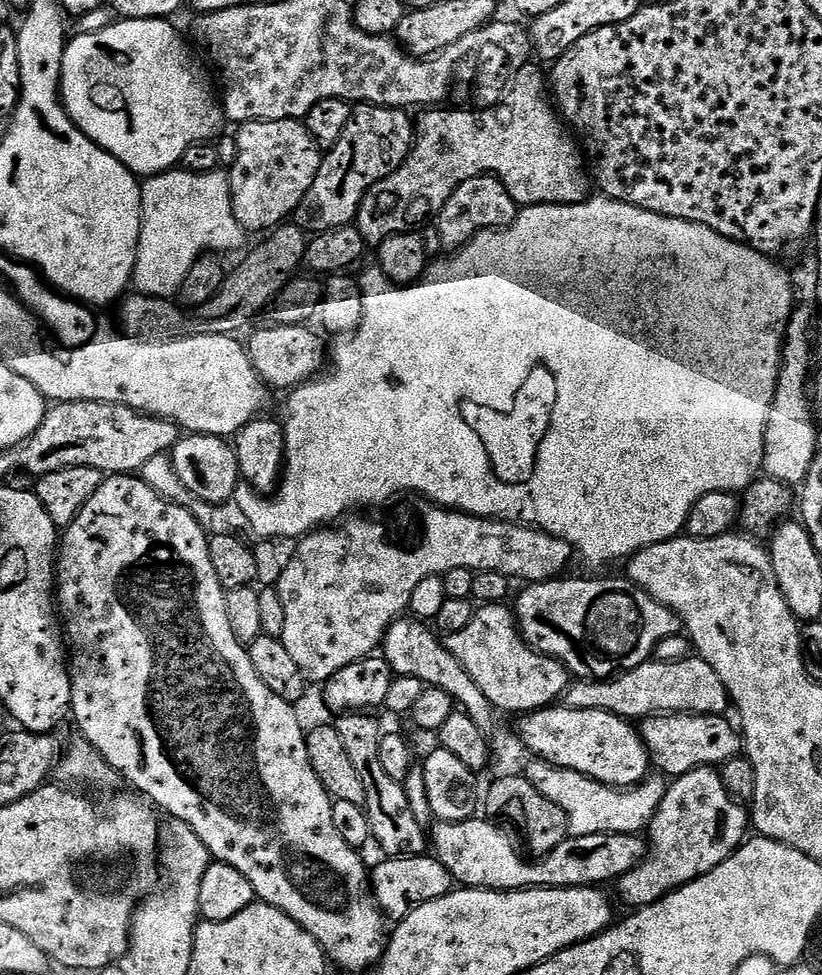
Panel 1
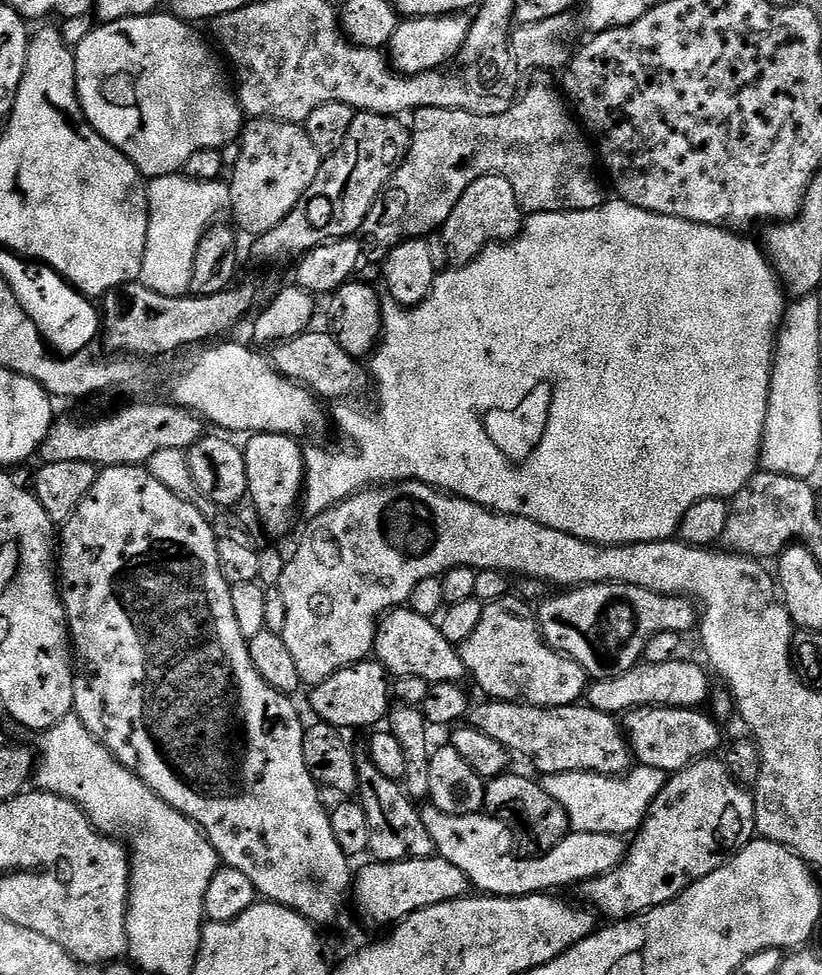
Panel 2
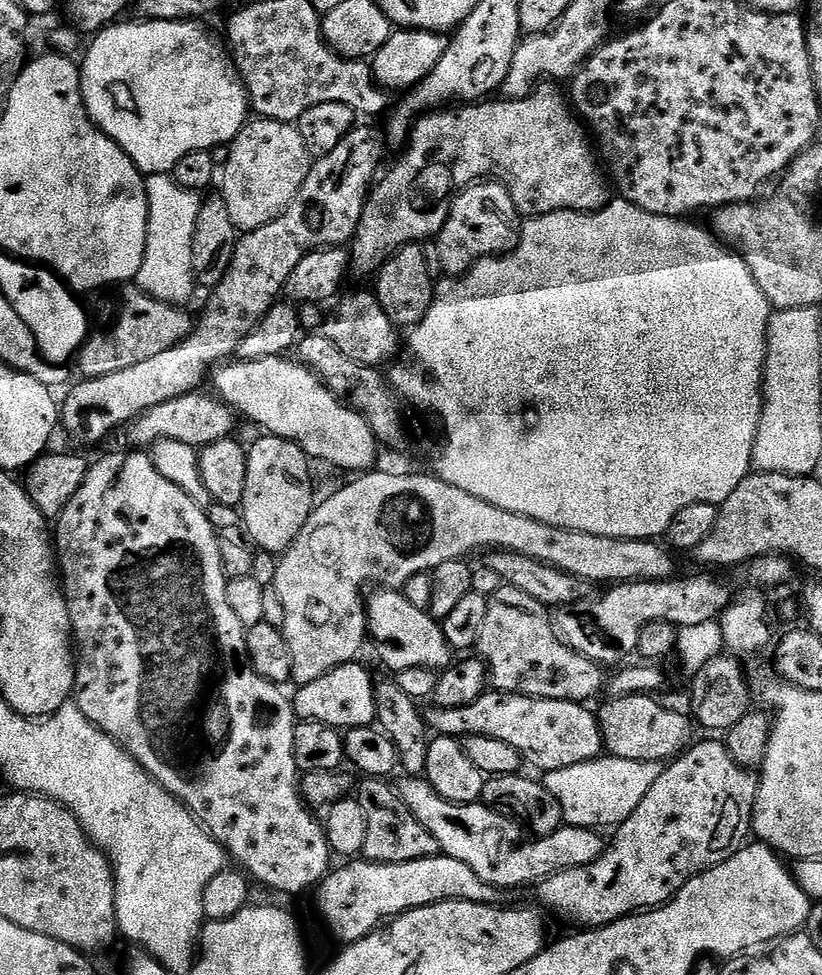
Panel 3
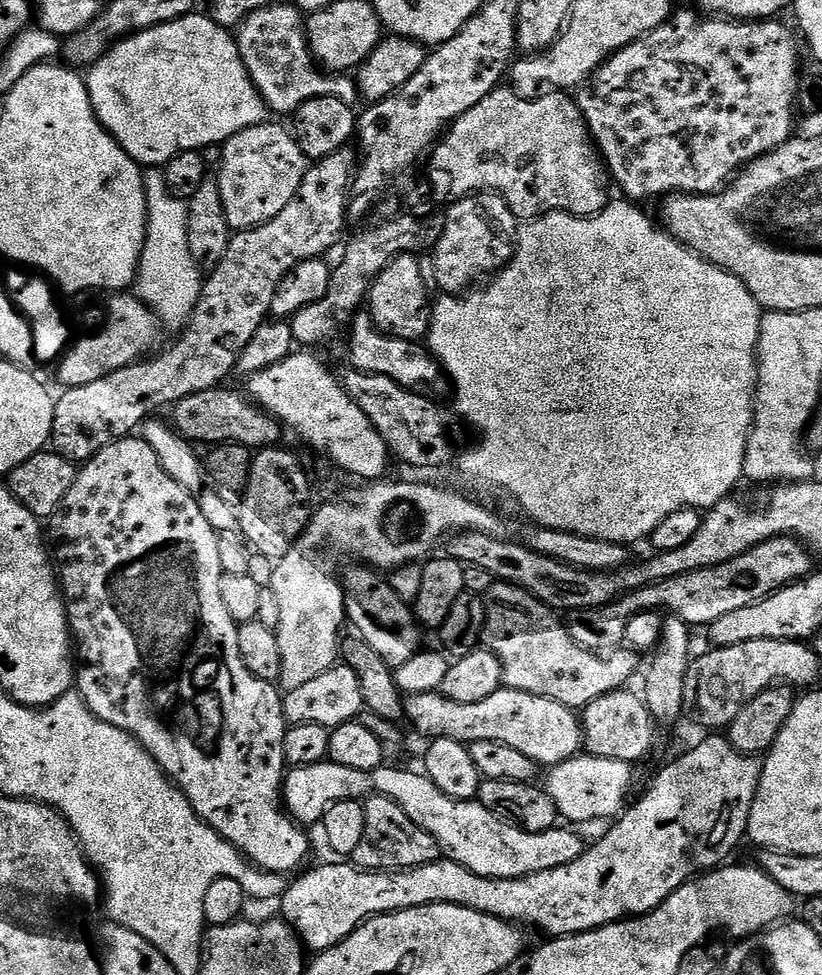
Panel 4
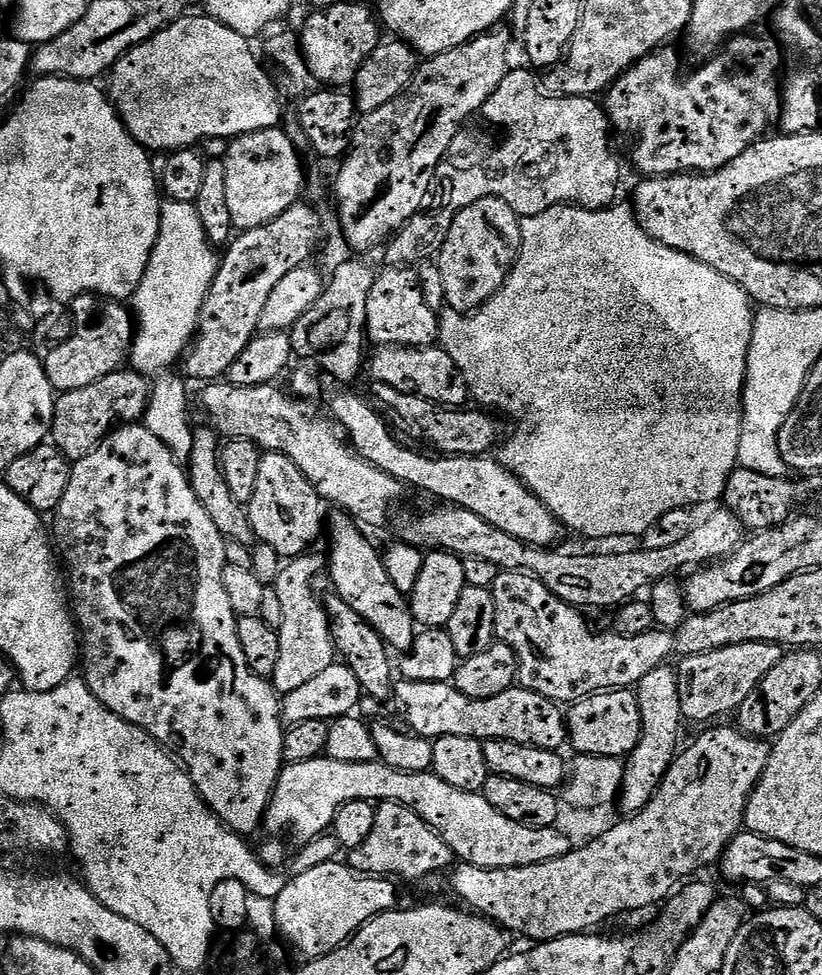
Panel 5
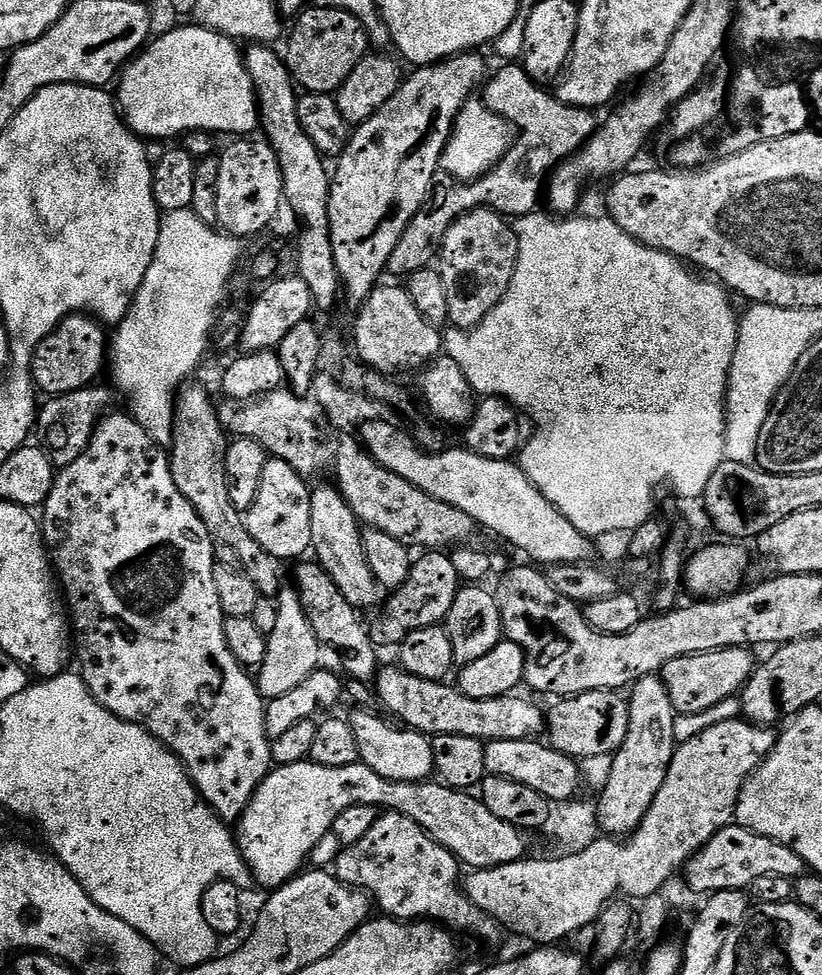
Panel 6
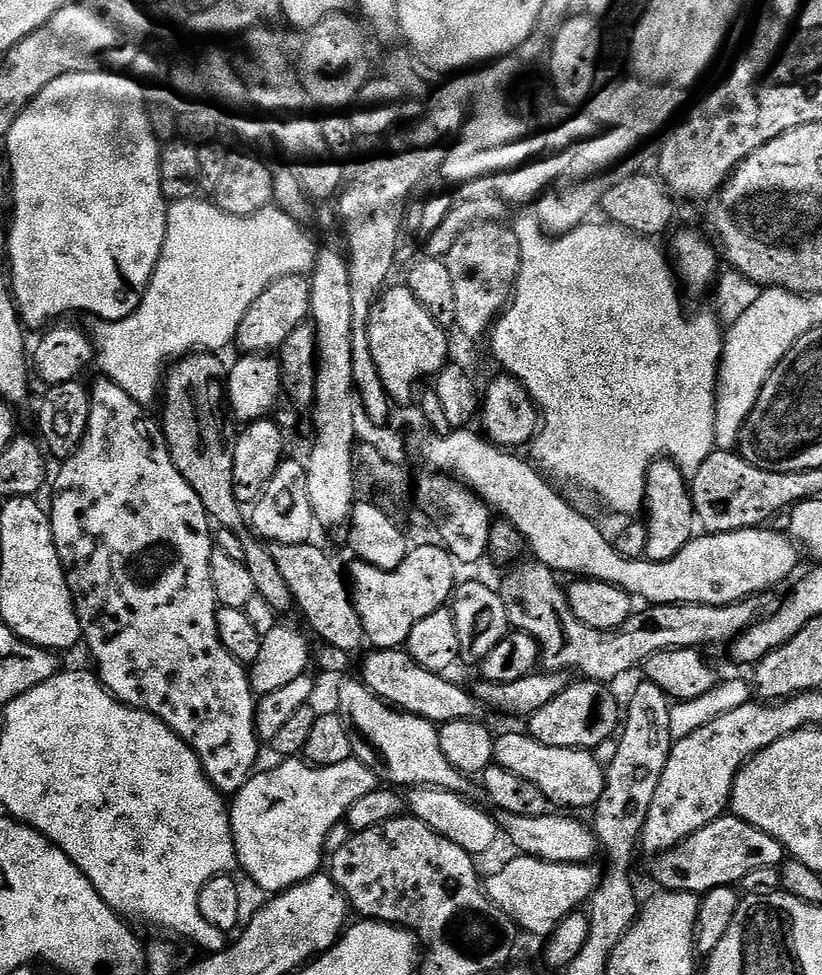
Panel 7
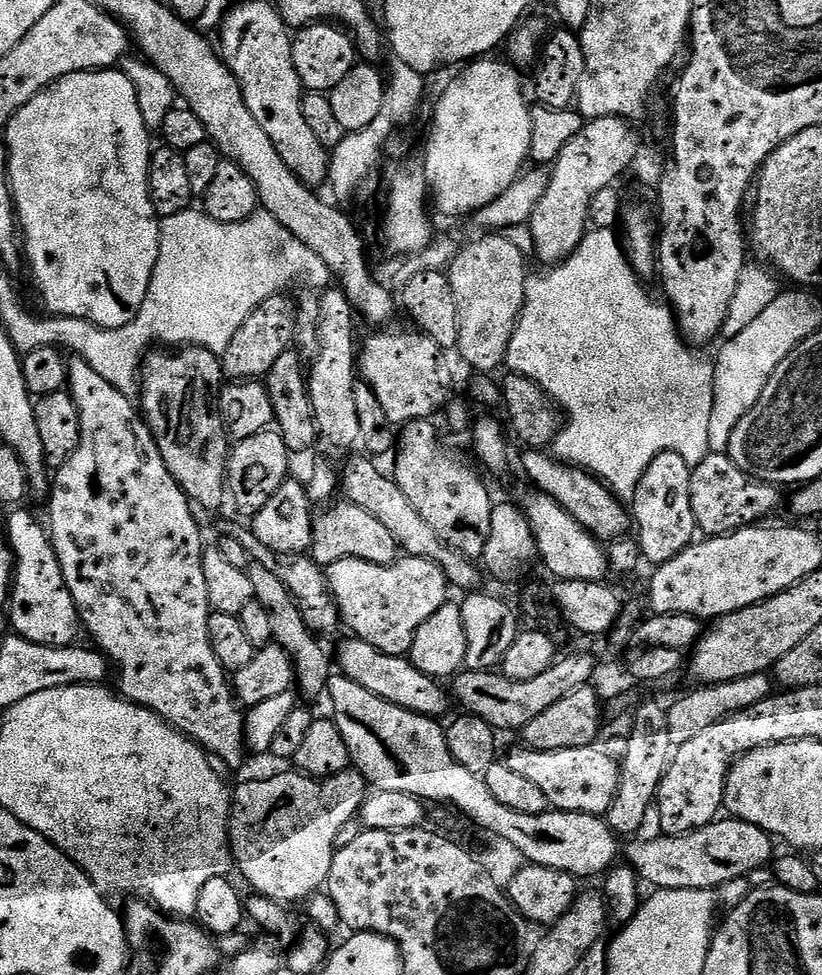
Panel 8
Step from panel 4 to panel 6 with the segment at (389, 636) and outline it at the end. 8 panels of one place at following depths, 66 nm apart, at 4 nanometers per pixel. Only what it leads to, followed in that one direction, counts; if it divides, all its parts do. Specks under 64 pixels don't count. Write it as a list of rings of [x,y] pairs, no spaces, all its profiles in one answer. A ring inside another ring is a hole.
[[[331,483],[312,488],[312,505],[310,506],[310,530],[312,531],[311,551],[316,552],[315,559],[334,578],[334,586],[342,590],[342,598],[350,602],[355,608],[367,610],[376,603],[381,603],[382,589],[380,581],[372,573],[368,565],[366,550],[364,549],[364,532],[357,520],[354,510],[350,506],[340,489]]]

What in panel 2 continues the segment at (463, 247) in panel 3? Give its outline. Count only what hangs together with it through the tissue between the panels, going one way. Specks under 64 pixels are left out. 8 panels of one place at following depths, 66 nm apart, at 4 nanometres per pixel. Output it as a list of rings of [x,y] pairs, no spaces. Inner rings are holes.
[[[483,176],[475,180],[458,198],[454,210],[450,210],[450,218],[442,227],[444,244],[448,247],[448,256],[453,265],[468,264],[489,244],[498,244],[515,240],[524,227],[526,213],[521,208],[514,194],[514,186],[501,176]]]

